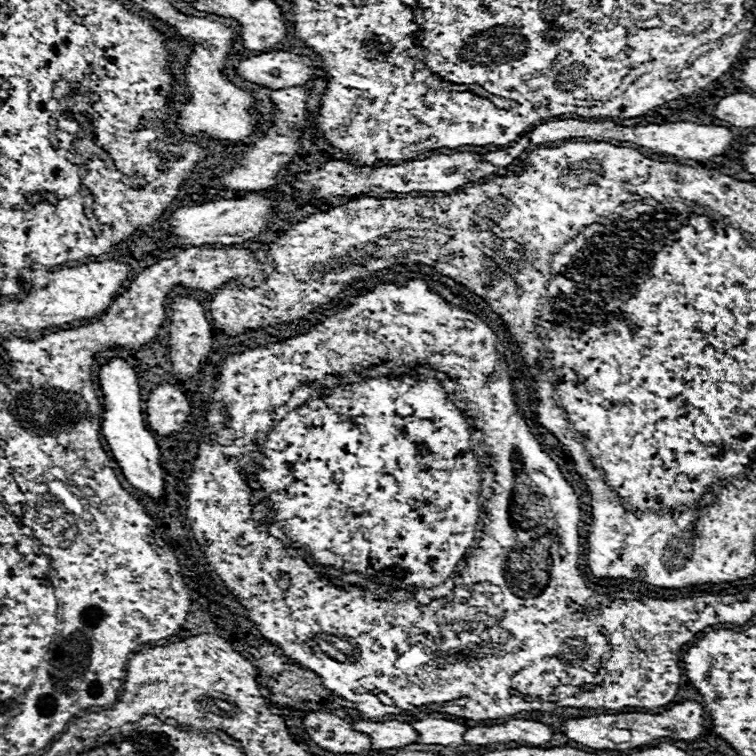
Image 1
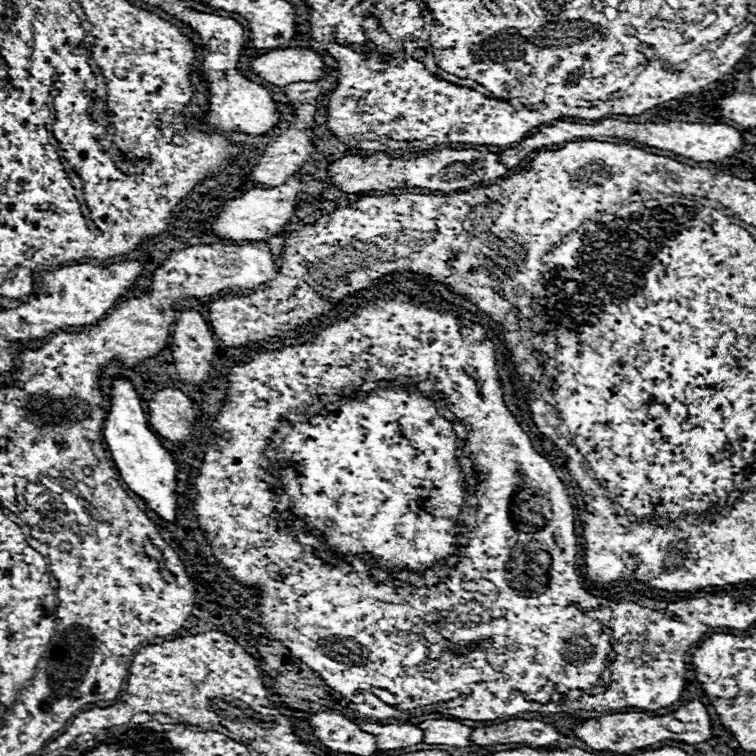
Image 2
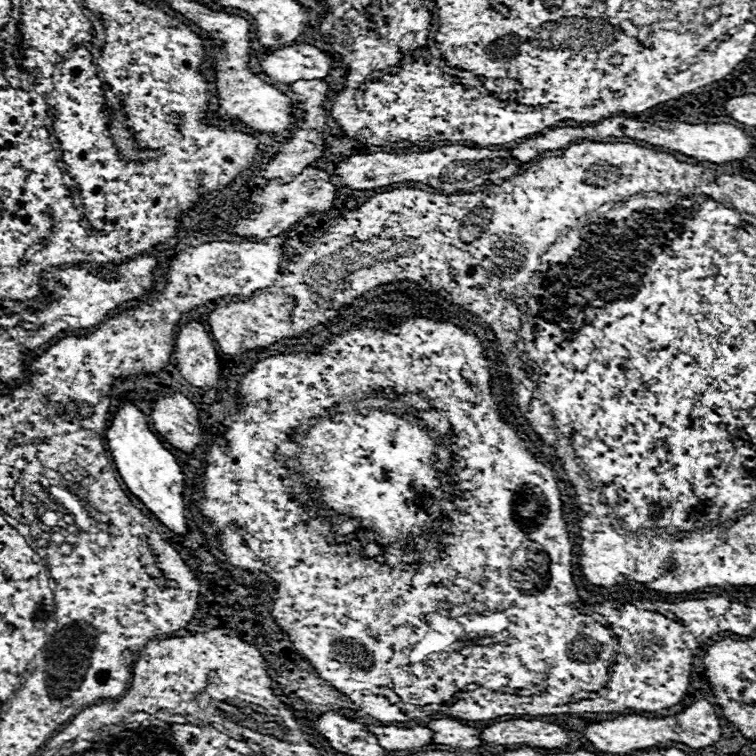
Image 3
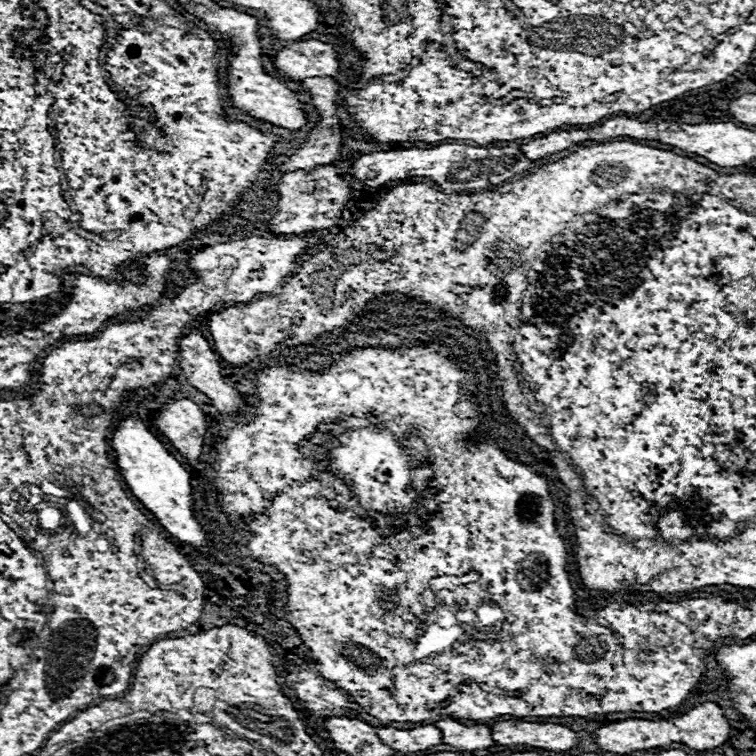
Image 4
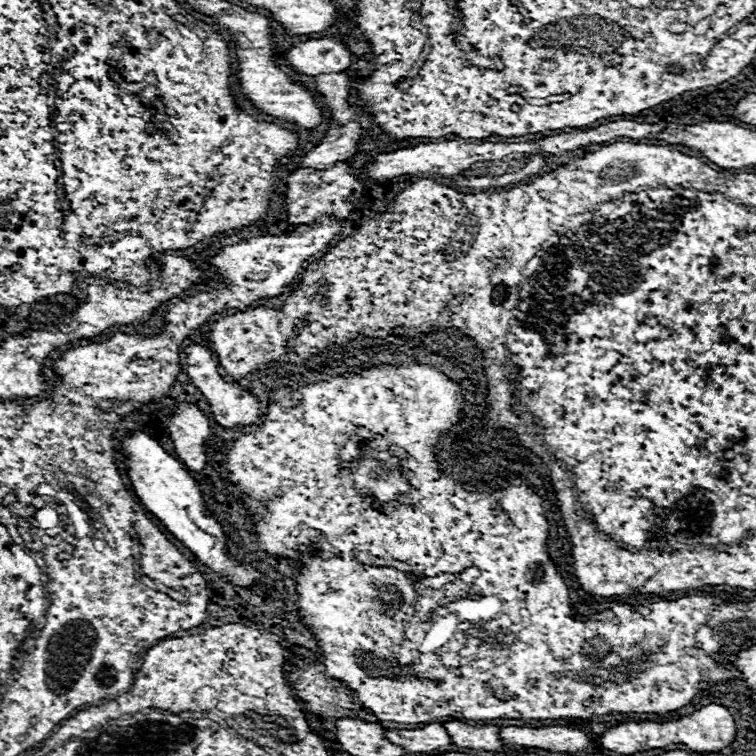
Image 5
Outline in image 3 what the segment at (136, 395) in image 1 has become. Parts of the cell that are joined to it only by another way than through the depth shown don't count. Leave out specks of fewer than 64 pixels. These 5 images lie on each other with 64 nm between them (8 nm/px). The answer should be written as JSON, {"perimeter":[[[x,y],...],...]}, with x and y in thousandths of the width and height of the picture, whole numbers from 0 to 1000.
{"perimeter":[[[161,529],[146,566],[140,569],[143,593],[169,648],[183,656],[190,669],[230,706],[249,706],[249,690],[243,685],[243,627],[233,606],[214,590],[214,585],[198,571],[190,548],[169,529]]]}

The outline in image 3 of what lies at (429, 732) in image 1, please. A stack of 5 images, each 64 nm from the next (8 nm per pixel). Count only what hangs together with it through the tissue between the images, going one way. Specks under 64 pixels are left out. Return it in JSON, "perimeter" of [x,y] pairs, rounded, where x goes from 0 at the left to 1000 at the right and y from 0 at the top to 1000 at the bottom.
{"perimeter":[[[585,950],[585,952],[569,952],[563,958],[574,968],[574,984],[593,984],[598,989],[622,992],[630,987],[638,987],[638,963],[614,960],[601,950]]]}

